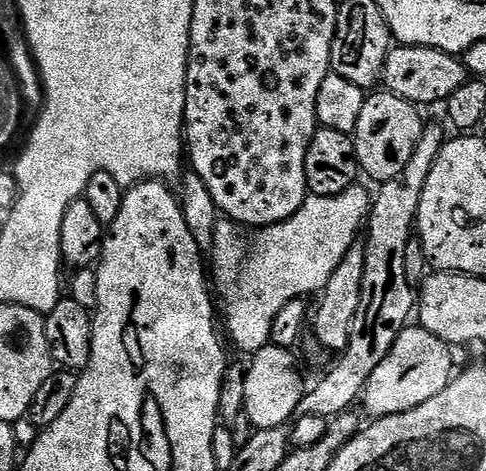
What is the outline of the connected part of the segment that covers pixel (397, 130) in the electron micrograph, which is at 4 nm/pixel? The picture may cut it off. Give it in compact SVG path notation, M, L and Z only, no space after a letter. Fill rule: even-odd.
M384 90L366 95L359 126L355 126L351 134L359 166L366 177L384 182L403 174L403 169L411 162L411 154L415 154L415 146L419 146L423 119L417 112L420 112L418 105Z

